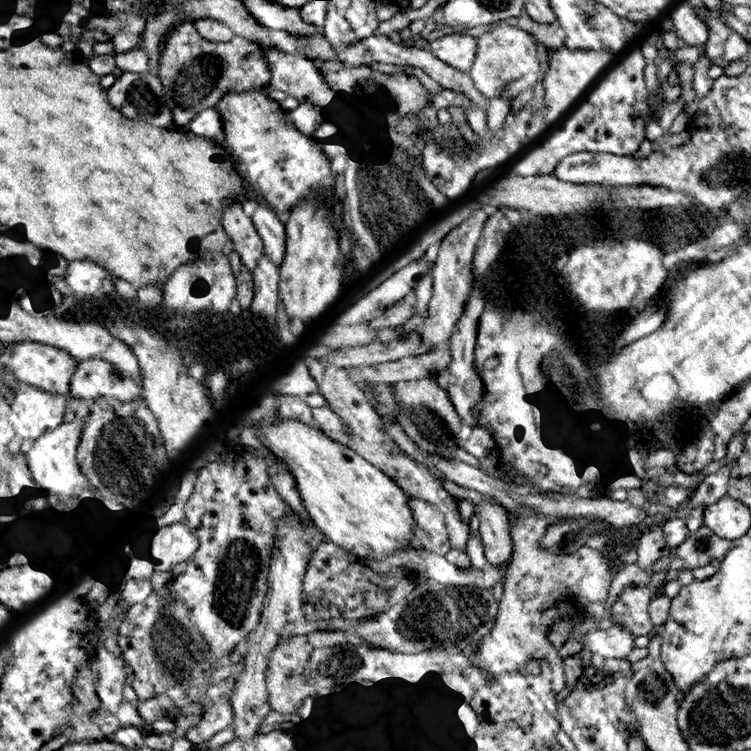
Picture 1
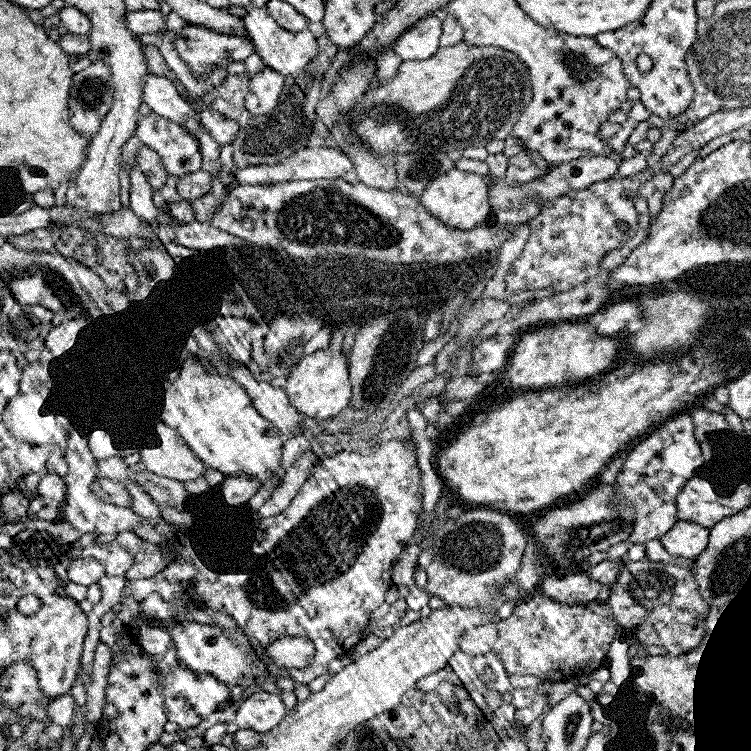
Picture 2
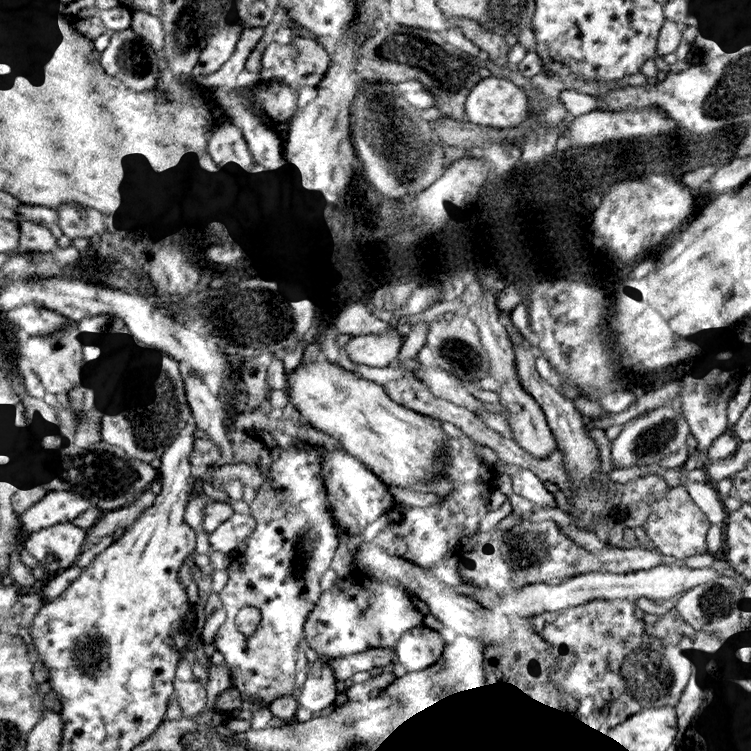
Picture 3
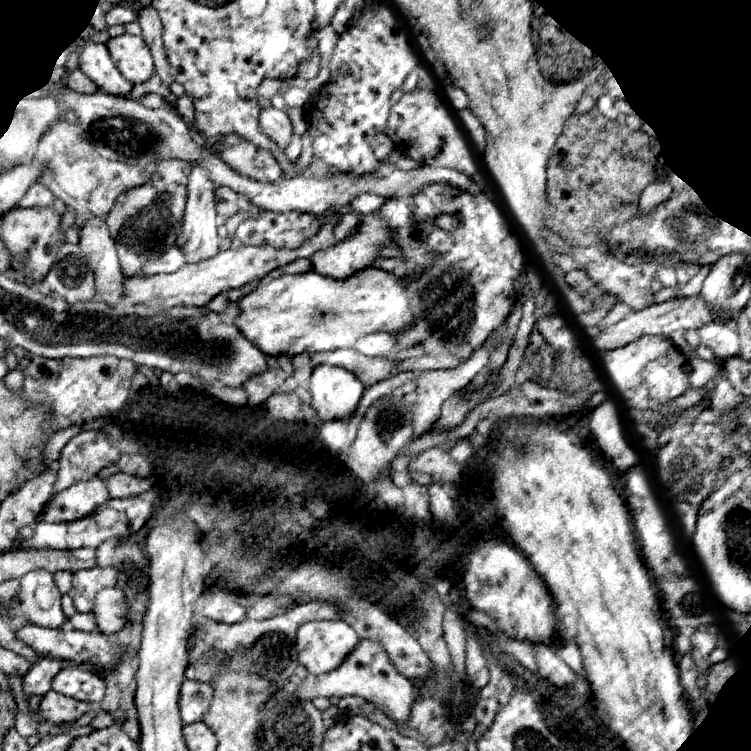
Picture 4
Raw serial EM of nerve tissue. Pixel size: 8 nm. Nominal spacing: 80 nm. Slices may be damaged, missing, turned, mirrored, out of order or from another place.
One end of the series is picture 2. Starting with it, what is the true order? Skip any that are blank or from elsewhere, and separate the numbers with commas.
2, 4, 3, 1

